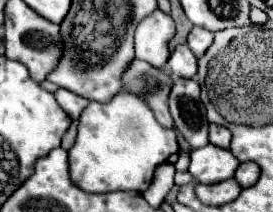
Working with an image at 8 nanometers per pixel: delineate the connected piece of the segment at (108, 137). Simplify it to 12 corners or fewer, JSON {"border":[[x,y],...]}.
{"border":[[137,95],[91,101],[69,149],[87,193],[145,191],[179,151]]}

